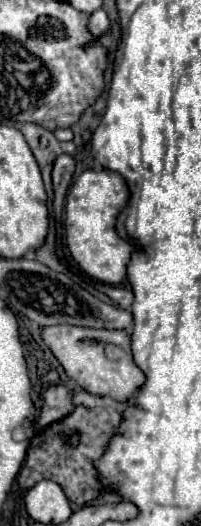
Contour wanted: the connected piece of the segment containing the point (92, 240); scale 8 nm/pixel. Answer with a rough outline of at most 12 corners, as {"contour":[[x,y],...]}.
{"contour":[[85,170],[65,204],[65,242],[83,272],[121,284],[133,244],[115,232],[125,180]]}

